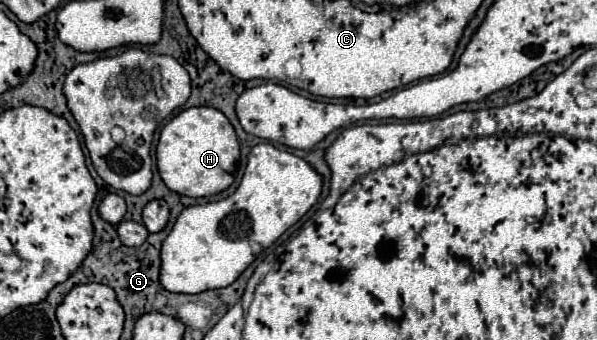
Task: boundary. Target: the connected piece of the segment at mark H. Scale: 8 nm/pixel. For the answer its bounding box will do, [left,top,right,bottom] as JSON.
[157,107,239,197]

